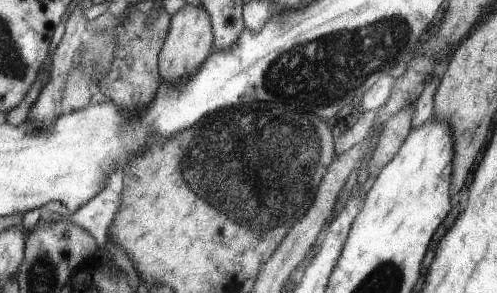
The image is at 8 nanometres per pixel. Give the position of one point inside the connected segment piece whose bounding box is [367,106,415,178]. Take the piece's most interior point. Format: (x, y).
(395, 131)

